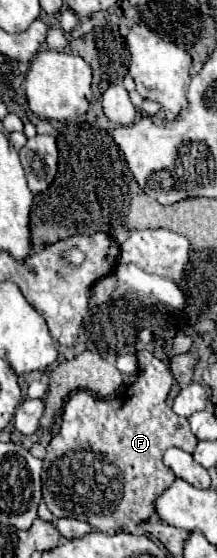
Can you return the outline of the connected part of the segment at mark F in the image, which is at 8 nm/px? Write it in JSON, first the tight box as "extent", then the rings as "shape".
{"extent":[41,350,197,534],"shape":[[[147,350],[137,352],[137,360],[139,378],[121,398],[105,400],[87,390],[79,390],[65,404],[61,430],[47,446],[41,474],[43,500],[55,518],[83,520],[105,534],[135,532],[135,528],[155,512],[155,498],[159,498],[159,494],[163,494],[175,482],[175,474],[161,462],[163,452],[171,446],[177,446],[185,452],[195,450],[197,438],[191,434],[187,418],[177,416],[167,406],[167,394],[173,384],[171,370]]]}

